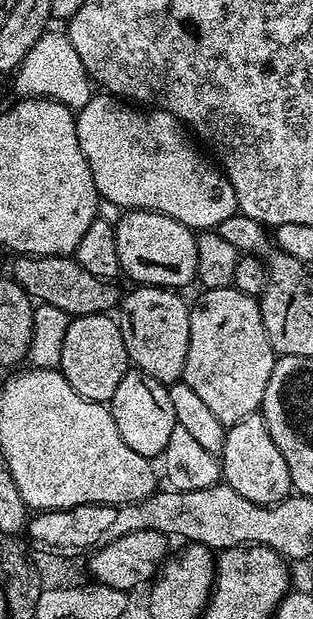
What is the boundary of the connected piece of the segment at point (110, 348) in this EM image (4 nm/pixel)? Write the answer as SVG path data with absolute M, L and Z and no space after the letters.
M105 312L76 315L63 336L59 369L67 384L71 384L71 388L75 388L79 396L92 402L112 403L115 388L119 388L123 376L131 369L129 353L123 344L120 321Z

